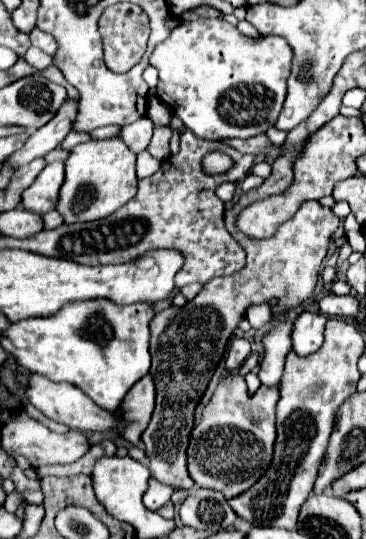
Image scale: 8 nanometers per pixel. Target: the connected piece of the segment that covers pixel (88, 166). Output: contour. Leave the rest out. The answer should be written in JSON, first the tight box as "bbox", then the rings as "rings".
{"bbox":[57,138,137,224],"rings":[[[119,138],[95,140],[77,144],[71,148],[65,160],[65,184],[59,194],[57,210],[63,214],[67,224],[99,220],[127,204],[137,192],[135,154]]]}

